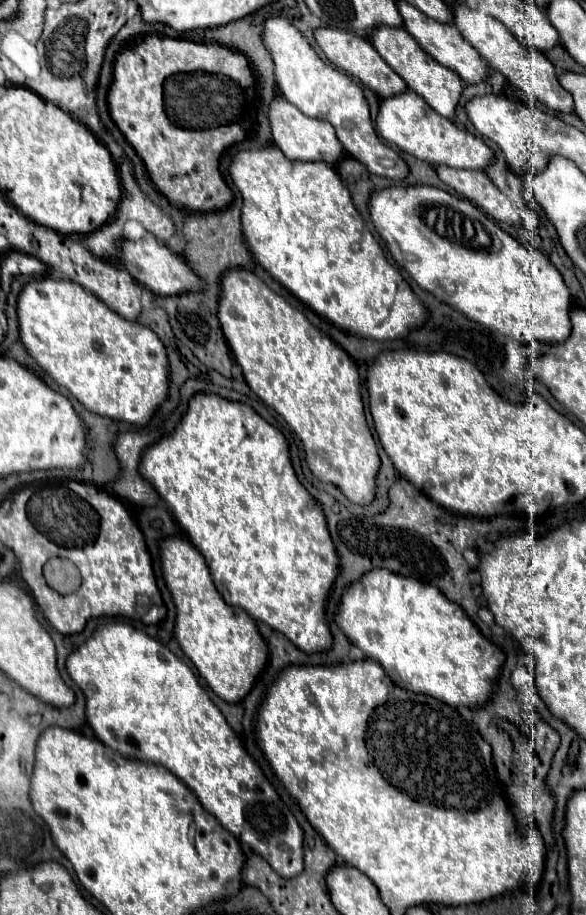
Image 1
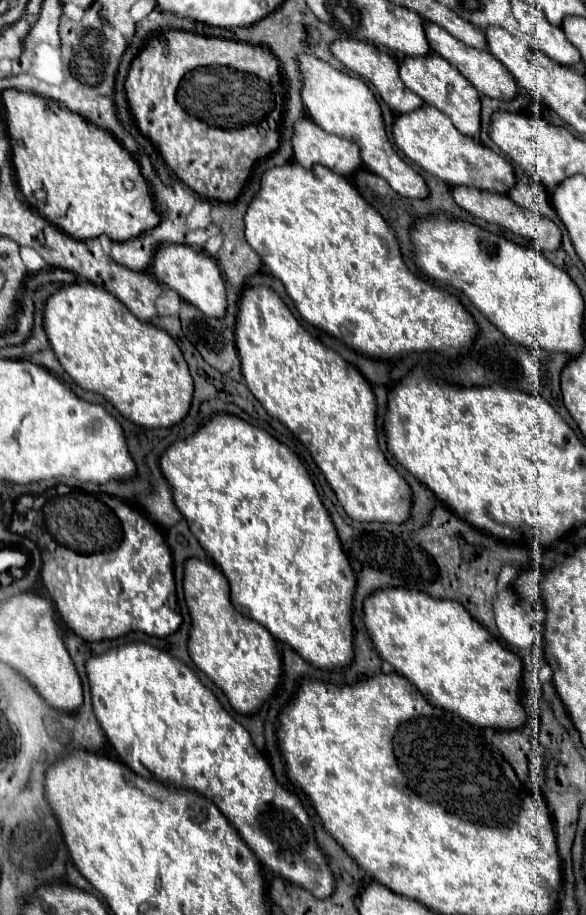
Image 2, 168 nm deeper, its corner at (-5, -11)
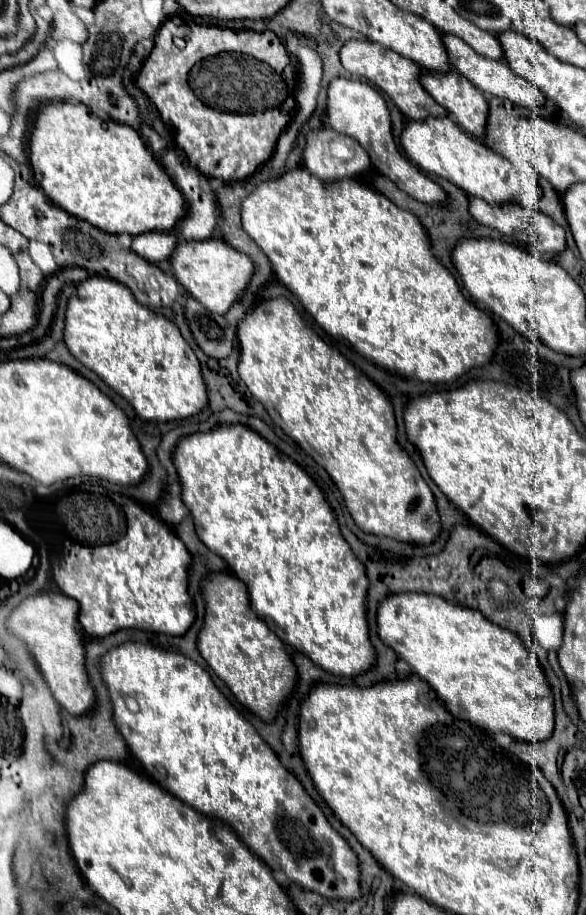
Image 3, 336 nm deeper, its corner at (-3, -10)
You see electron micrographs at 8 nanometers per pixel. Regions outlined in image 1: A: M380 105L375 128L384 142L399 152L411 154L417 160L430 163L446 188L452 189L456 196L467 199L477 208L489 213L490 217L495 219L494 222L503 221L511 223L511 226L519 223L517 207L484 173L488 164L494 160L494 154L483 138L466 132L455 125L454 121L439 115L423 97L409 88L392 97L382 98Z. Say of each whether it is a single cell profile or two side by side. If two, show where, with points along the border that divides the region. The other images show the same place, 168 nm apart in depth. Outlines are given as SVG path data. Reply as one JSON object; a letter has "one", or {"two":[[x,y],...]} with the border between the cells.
{"A":{"two":[[434,166],[442,163],[458,168],[483,170]]}}

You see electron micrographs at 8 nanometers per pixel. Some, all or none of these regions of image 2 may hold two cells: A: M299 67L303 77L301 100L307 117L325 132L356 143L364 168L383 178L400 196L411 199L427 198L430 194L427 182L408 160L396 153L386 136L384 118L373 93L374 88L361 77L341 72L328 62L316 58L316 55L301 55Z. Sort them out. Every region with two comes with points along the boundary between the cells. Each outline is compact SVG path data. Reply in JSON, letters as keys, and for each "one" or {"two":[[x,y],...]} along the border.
{"A":"one"}

